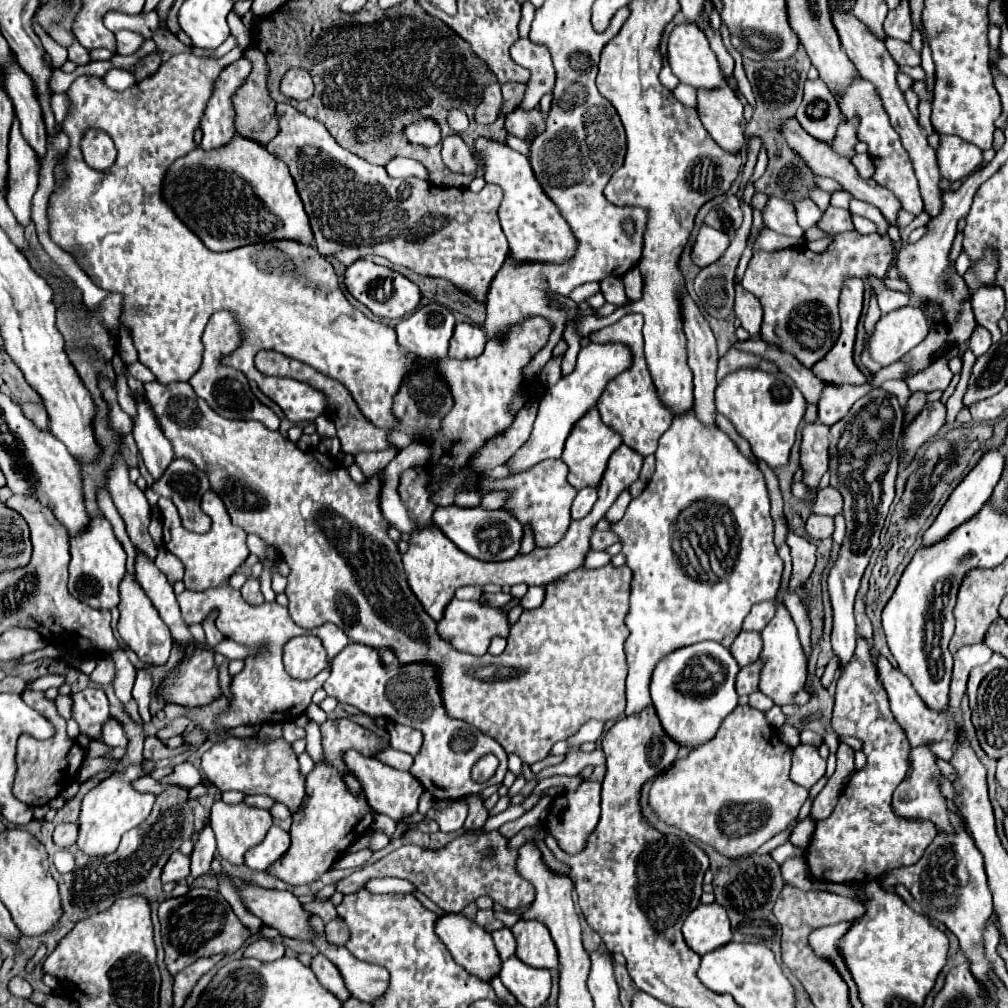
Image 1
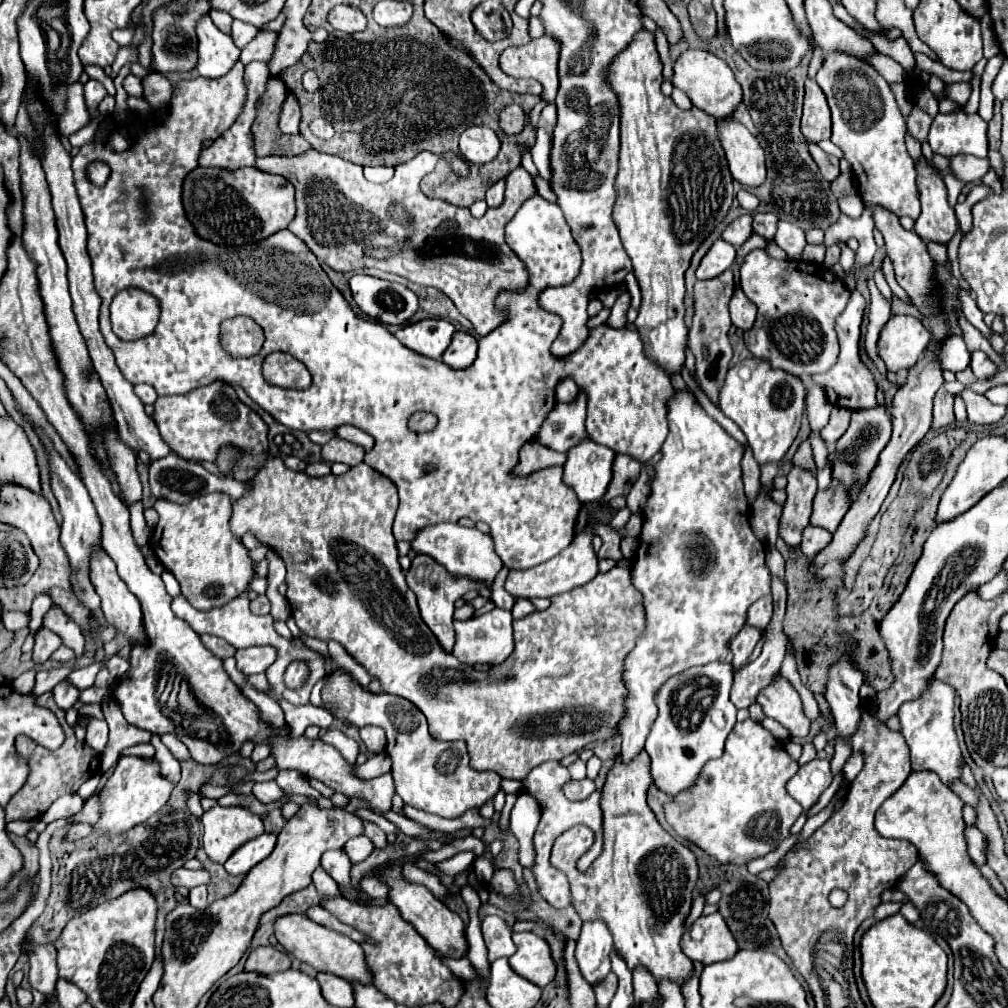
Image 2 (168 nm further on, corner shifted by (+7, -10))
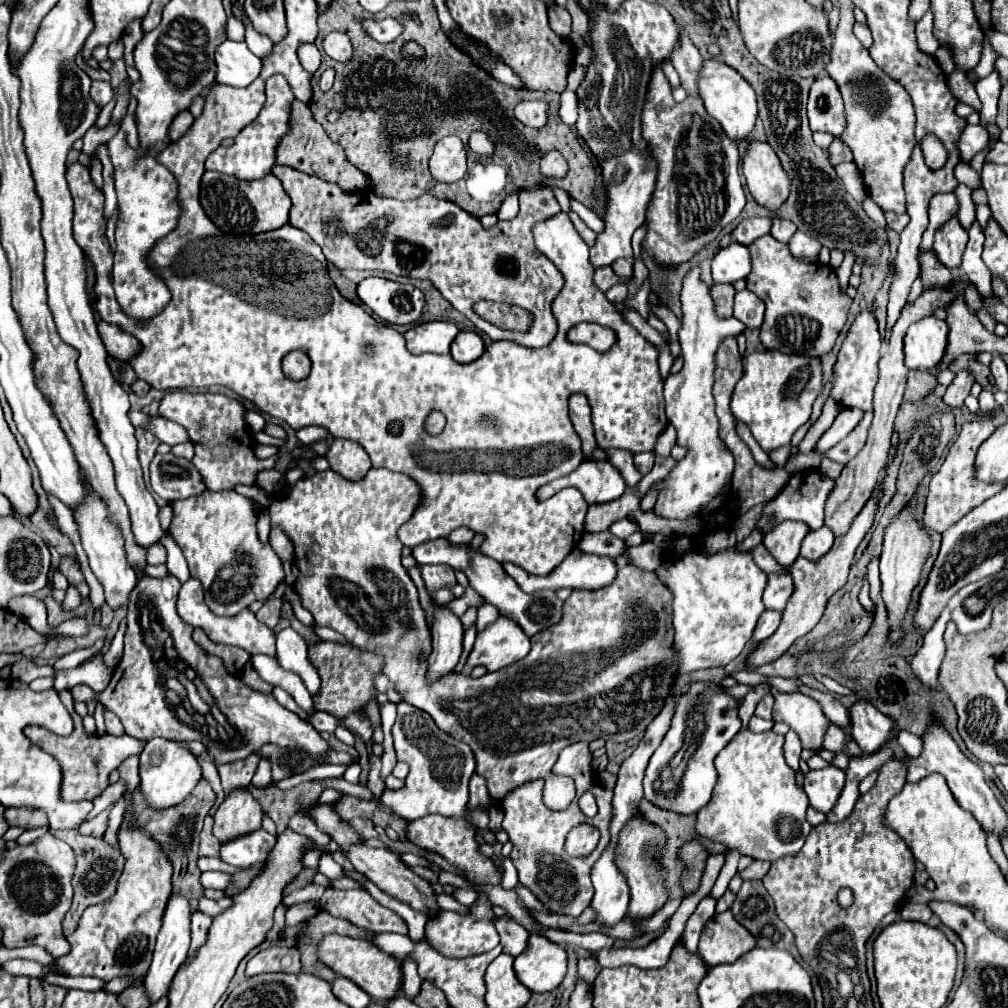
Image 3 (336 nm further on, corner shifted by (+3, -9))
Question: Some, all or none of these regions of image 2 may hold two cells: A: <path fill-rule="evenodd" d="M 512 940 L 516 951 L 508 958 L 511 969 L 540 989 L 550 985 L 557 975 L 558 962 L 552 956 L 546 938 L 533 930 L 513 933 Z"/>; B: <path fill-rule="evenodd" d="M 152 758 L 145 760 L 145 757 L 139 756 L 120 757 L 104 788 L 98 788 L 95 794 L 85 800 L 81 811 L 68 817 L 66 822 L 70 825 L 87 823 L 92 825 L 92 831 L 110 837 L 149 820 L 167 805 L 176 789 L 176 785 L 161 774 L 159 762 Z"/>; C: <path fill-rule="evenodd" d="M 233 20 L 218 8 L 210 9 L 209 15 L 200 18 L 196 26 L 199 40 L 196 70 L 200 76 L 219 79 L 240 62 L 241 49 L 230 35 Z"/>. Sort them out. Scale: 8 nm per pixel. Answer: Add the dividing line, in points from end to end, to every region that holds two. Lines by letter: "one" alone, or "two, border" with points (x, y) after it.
A: one
B: two, border (103, 788), (100, 793), (101, 816), (93, 825)
C: two, border (208, 15), (222, 31), (229, 35)

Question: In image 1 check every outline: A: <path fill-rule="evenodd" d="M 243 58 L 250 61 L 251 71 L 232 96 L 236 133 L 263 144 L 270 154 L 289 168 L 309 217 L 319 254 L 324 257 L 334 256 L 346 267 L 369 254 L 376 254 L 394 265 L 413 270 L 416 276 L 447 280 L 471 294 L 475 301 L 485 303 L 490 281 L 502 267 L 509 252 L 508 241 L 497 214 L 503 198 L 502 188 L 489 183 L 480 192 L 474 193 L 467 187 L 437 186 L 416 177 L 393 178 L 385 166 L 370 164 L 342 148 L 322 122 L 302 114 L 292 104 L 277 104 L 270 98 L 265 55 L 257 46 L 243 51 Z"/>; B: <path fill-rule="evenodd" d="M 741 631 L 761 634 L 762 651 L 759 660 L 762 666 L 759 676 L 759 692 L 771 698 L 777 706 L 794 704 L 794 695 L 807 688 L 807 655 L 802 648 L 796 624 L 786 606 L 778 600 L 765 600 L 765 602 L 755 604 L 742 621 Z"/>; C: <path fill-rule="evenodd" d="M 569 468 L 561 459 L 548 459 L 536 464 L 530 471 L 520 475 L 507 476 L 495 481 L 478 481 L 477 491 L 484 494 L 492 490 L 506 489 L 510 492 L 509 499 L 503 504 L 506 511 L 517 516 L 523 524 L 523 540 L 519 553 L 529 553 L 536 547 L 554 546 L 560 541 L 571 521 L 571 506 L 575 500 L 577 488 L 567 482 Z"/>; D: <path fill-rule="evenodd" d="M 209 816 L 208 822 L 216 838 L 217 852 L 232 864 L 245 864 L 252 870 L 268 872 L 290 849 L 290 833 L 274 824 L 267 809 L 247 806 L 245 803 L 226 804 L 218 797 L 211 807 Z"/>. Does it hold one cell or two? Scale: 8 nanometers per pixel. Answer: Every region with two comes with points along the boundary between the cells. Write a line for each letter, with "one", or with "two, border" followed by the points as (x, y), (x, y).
A: two, border (276, 103), (274, 114), (278, 131), (264, 146)
B: two, border (775, 600), (773, 616), (760, 632)
C: two, border (523, 525), (529, 523), (533, 527), (534, 540), (537, 546)
D: two, border (274, 824), (267, 830), (262, 839), (244, 855), (245, 863)

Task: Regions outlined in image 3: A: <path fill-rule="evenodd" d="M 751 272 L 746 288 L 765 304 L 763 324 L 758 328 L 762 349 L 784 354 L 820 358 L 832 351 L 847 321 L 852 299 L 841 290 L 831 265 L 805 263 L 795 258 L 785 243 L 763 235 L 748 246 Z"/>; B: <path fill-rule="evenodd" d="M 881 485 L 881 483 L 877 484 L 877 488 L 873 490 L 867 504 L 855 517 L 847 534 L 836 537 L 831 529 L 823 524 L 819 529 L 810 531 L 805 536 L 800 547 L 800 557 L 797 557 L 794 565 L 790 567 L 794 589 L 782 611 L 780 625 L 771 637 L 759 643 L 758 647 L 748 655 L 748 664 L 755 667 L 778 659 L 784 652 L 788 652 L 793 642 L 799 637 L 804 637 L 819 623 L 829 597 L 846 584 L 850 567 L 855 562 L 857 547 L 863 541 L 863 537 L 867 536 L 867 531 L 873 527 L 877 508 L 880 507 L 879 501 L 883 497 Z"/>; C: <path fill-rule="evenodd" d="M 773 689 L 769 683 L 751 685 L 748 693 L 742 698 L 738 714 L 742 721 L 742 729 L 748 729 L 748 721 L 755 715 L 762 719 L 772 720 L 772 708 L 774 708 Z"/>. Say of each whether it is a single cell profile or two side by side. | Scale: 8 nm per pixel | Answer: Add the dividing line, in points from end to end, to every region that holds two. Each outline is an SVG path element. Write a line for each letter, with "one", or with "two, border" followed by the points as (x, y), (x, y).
A: one
B: two, border (836, 537), (826, 553), (816, 560), (800, 556)
C: two, border (771, 694), (767, 694), (755, 706), (754, 714)

